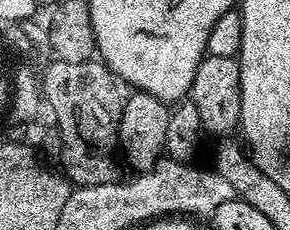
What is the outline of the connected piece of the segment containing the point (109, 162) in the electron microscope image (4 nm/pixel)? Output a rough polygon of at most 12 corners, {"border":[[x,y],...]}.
{"border":[[52,60],[61,172],[119,180],[123,94],[101,60]]}

